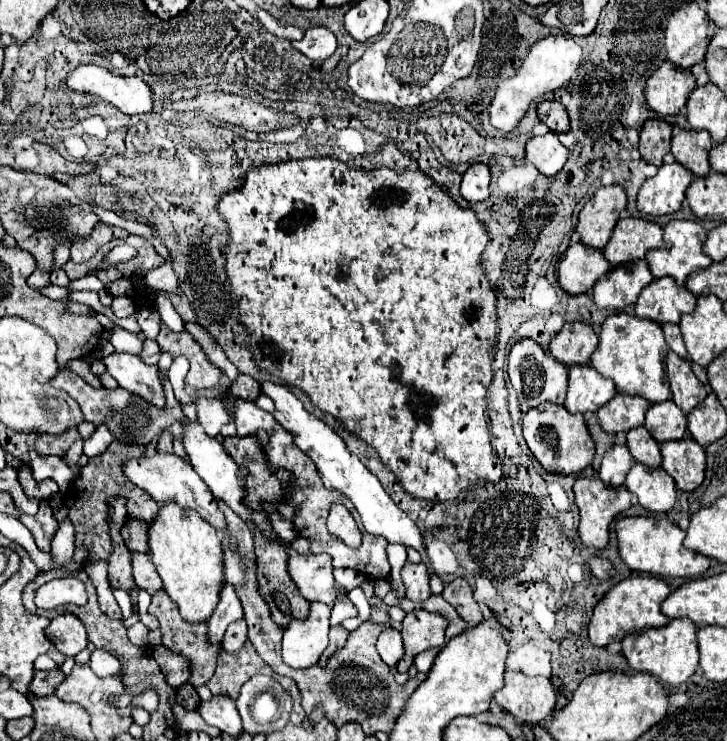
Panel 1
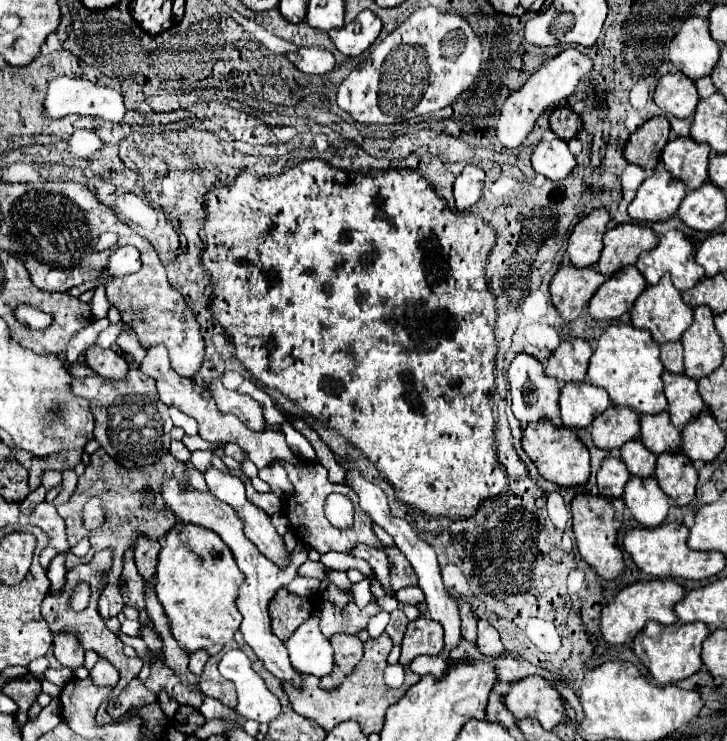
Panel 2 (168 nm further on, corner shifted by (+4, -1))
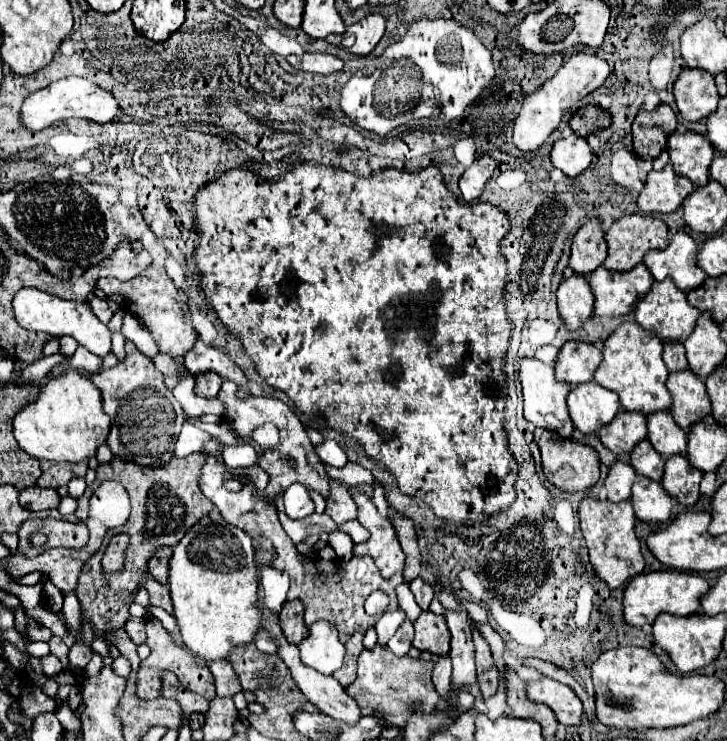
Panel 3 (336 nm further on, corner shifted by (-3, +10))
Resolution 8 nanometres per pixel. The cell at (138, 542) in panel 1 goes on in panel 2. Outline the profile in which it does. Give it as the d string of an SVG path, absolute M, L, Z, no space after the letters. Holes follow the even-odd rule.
M140 538L136 548L134 548L134 560L138 566L138 572L144 580L152 580L156 574L156 564L158 564L158 554L160 554L160 544Z

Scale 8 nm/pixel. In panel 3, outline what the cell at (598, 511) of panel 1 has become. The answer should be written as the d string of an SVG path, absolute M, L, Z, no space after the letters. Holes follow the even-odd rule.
M587 495L579 505L579 519L581 519L581 531L589 549L589 559L595 569L595 575L601 577L611 589L621 587L627 579L643 571L645 561L641 555L637 535L633 531L635 513L629 499L621 503L611 503L611 501L599 501Z

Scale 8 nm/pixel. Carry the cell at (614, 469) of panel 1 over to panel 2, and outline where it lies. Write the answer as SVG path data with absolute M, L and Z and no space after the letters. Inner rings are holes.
M608 456L602 462L600 470L598 470L598 490L600 490L600 496L620 498L628 480L630 480L630 472L628 472L626 464L620 458Z

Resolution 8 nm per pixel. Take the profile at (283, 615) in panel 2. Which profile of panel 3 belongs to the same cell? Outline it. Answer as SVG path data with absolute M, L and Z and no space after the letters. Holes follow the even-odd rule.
M297 599L285 601L279 613L279 623L287 641L299 643L307 635L307 627L303 623L303 603Z

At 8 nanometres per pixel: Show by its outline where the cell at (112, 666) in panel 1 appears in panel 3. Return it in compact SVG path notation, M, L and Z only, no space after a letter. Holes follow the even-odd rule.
M119 655L117 659L113 659L113 671L119 675L119 677L129 677L129 671L131 671L131 665L129 665L129 661L123 657L123 655Z

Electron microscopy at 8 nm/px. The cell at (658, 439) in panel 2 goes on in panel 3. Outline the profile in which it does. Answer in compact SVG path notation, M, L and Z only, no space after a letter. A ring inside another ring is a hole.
M655 411L647 415L647 427L647 439L659 455L687 455L687 433L673 421L673 415L669 411Z

